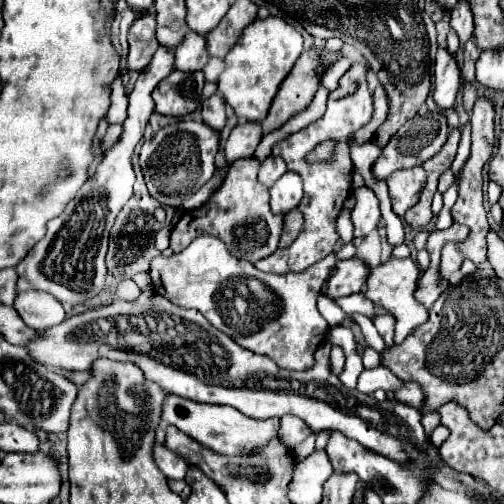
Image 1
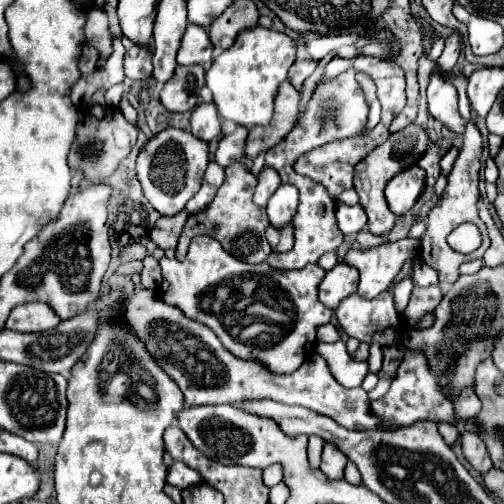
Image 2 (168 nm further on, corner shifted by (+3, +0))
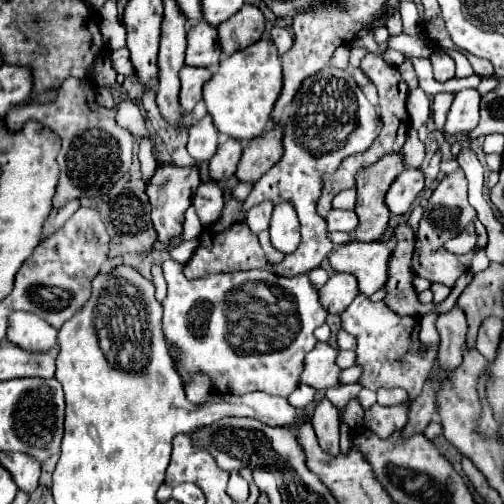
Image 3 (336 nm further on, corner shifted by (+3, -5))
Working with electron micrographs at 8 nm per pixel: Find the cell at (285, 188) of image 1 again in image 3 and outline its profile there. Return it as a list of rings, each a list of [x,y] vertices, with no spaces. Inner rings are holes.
[[[280,203],[274,207],[272,219],[270,219],[270,243],[280,253],[288,255],[298,249],[300,243],[300,223],[296,217],[296,211],[290,203]]]

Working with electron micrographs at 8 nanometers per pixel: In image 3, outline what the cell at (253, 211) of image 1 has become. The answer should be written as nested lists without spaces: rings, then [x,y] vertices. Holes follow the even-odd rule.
[[[226,187],[224,191],[224,213],[222,217],[214,223],[202,229],[200,233],[200,245],[194,253],[194,257],[186,263],[184,275],[188,279],[200,279],[208,273],[234,273],[234,271],[248,271],[248,269],[264,269],[266,267],[266,257],[264,251],[258,243],[258,237],[250,233],[246,225],[246,213],[240,209],[242,201],[232,199],[230,189]]]

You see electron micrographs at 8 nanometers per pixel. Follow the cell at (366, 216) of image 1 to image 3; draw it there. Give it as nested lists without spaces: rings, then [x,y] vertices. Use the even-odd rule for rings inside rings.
[[[332,209],[326,217],[326,223],[328,223],[328,229],[330,231],[354,231],[356,225],[358,225],[358,217],[354,211],[342,211],[342,209]]]

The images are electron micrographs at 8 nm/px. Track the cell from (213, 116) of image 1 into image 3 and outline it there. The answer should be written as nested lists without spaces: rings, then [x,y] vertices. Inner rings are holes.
[[[206,115],[198,125],[188,129],[188,153],[196,161],[210,161],[218,147],[218,131],[212,125],[212,117]]]

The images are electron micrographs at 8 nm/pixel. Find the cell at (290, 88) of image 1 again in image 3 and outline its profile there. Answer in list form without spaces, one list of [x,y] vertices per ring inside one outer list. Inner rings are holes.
[[[276,125],[274,129],[266,131],[266,135],[252,139],[250,147],[242,153],[236,171],[238,181],[258,181],[264,171],[268,171],[272,165],[276,165],[276,161],[280,161],[282,153],[282,131]]]

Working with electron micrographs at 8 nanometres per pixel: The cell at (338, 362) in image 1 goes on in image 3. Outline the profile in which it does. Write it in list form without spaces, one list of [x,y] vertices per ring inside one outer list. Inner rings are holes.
[[[318,343],[312,353],[304,359],[304,369],[300,375],[300,383],[312,385],[318,391],[326,391],[328,387],[340,385],[338,365],[336,365],[336,349],[328,343]]]

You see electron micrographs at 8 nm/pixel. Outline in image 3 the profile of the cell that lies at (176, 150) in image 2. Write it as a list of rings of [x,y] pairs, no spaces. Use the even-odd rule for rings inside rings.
[[[164,163],[160,169],[156,169],[156,175],[152,177],[146,193],[150,197],[152,205],[152,223],[158,235],[158,241],[168,243],[174,237],[182,235],[184,225],[184,211],[192,203],[192,195],[200,185],[200,175],[196,167],[176,167],[172,163]]]

